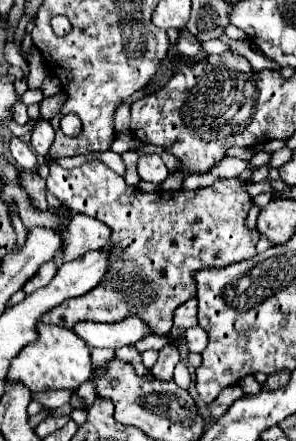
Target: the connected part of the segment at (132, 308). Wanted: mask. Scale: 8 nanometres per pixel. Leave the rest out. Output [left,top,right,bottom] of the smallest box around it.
[41,160,261,336]

